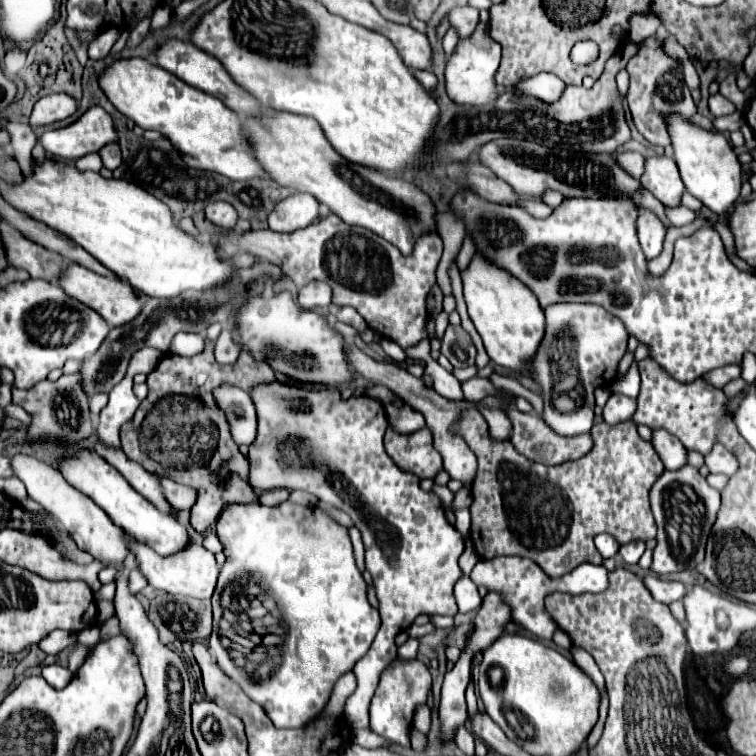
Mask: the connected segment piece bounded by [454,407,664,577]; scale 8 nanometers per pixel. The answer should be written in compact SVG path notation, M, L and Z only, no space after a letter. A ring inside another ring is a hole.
M476 407L462 409L454 429L476 453L480 463L480 503L470 509L470 539L482 559L494 559L496 555L528 557L536 561L550 577L560 577L580 563L602 563L602 557L594 547L594 537L598 533L614 535L620 545L634 539L648 541L656 537L656 523L648 505L648 491L654 485L656 477L662 473L664 465L656 457L652 443L646 443L638 435L632 421L624 421L620 425L594 425L592 451L578 461L560 465L542 465L528 461L514 449L508 439L494 441L488 433L488 423L484 421L484 417L480 417L480 411Z

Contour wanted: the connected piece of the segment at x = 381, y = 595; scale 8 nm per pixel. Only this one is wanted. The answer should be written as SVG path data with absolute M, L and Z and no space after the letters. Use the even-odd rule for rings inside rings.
M272 381L272 383L260 383L256 385L252 391L250 391L250 397L256 405L256 415L258 415L258 435L254 439L254 443L248 447L248 463L250 463L250 485L252 489L262 489L262 491L268 491L268 489L304 489L312 495L316 495L322 503L328 503L340 511L346 511L352 521L356 523L356 527L360 529L362 533L362 541L364 541L364 547L366 547L366 569L370 571L372 575L372 583L374 583L374 589L376 589L376 597L378 597L378 611L380 611L380 619L382 619L382 627L370 647L370 651L354 665L354 673L358 677L358 673L368 673L368 665L372 665L372 653L396 653L396 635L404 629L408 629L412 625L412 621L418 617L418 615L456 615L458 613L458 605L456 605L456 599L454 599L454 585L456 581L462 577L462 569L458 567L458 557L462 555L464 551L464 537L456 531L454 525L448 523L446 515L444 515L444 507L440 503L440 499L430 491L422 491L420 489L420 479L410 473L410 471L400 471L400 467L388 457L388 453L384 451L384 431L388 427L388 419L386 419L386 411L384 411L384 405L378 401L378 399L372 399L368 395L362 395L362 397L350 397L350 399L340 399L340 391L334 391L334 389L322 389L322 391L312 391L312 389L306 389L302 385L288 385L288 383L278 383L278 381Z

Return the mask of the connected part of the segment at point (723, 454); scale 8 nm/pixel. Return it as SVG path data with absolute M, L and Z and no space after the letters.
M714 443L712 451L704 455L704 465L708 467L710 473L724 473L730 477L730 473L736 473L738 469L738 461L732 453L728 453L724 449L724 445Z

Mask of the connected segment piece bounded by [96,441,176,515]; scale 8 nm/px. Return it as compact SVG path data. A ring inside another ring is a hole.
M96 443L96 453L102 455L104 459L108 459L108 463L112 467L116 467L122 477L140 493L144 495L152 505L156 505L162 513L168 513L168 515L176 515L176 509L166 501L164 493L162 493L162 487L160 487L160 481L142 469L142 465L136 465L134 461L130 461L122 449L114 449L114 447L108 447L104 443Z

